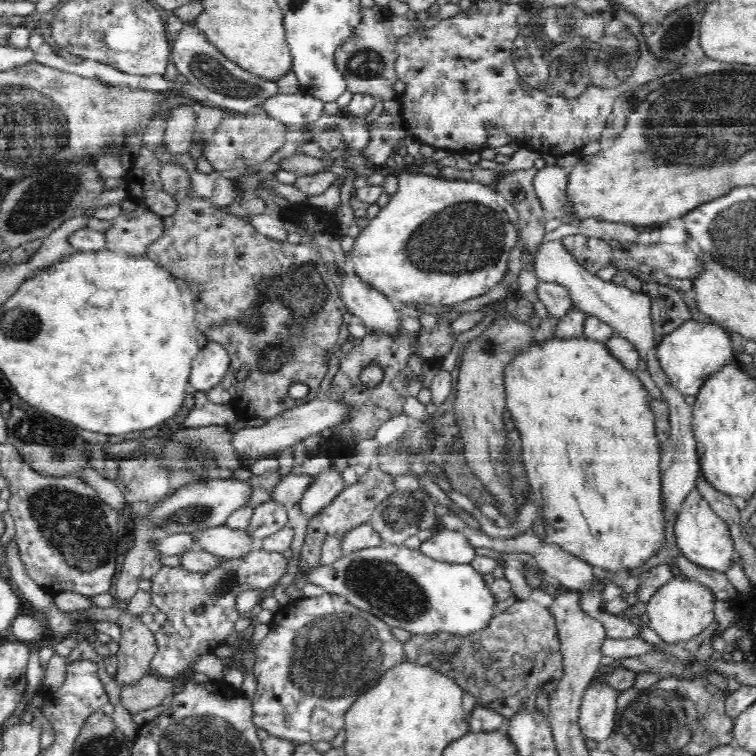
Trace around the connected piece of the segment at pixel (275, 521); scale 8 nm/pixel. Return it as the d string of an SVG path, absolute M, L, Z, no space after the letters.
M268 500L253 509L253 515L246 528L248 537L254 540L262 540L279 532L282 528L290 526L287 517L288 508Z

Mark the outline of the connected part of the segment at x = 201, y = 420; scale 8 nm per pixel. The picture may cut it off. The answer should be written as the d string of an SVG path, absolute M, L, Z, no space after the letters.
M187 385L188 390L195 397L195 405L186 416L185 427L202 427L212 425L227 425L229 421L238 420L236 411L229 407L221 407L207 399L207 392L191 390L193 386Z

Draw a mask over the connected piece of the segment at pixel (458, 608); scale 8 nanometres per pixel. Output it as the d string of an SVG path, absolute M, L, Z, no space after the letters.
M405 544L372 548L362 548L360 551L346 553L334 564L320 566L312 571L300 573L298 578L304 578L310 584L318 584L327 592L346 598L358 609L377 616L381 622L391 628L402 628L410 634L450 632L472 633L484 629L490 624L494 615L495 599L488 584L471 564L449 564L447 561L433 560L423 554L421 549L410 550Z

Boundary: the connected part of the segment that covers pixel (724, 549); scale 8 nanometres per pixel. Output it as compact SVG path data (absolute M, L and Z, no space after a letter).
M694 487L683 500L674 521L674 538L680 553L693 564L716 572L728 571L735 562L735 540L728 525L712 510L708 501Z

